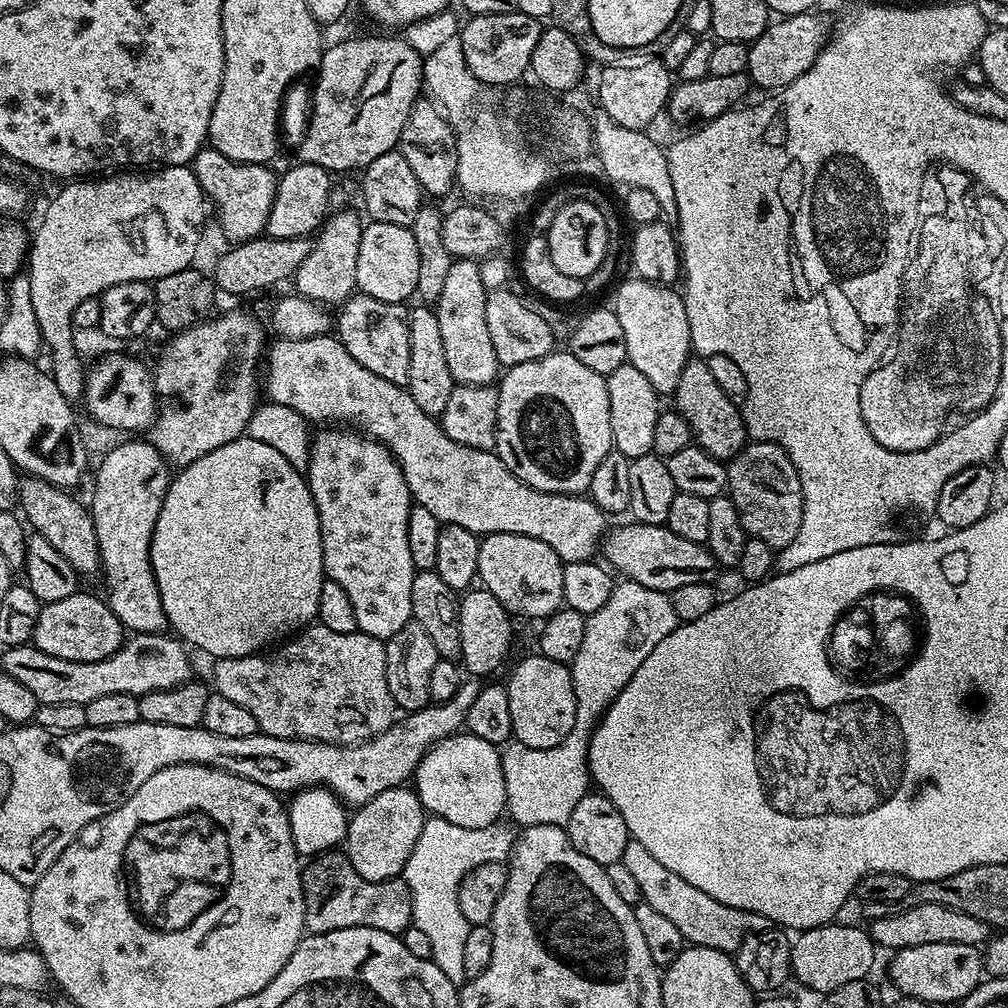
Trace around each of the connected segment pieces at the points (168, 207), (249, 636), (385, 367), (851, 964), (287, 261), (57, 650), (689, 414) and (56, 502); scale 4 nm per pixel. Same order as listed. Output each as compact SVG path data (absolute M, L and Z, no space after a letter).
M165 165L161 168L153 170L146 170L144 174L139 172L124 172L121 174L112 174L101 178L84 178L81 180L72 180L64 187L50 202L48 208L44 212L44 216L40 222L37 232L34 232L32 238L32 245L29 247L27 274L30 297L32 298L32 305L38 326L40 326L40 334L43 345L49 350L50 358L52 360L49 369L50 374L57 383L58 390L61 391L62 396L71 405L77 405L83 401L85 382L87 380L86 366L83 365L81 360L76 356L76 348L74 346L75 329L72 326L73 312L79 303L84 302L90 297L99 297L99 295L110 286L118 285L119 282L128 281L146 281L152 282L167 274L177 273L178 270L191 267L193 253L195 251L196 243L201 233L202 227L206 221L204 215L204 204L206 208L206 197L201 190L200 183L197 176L193 174L189 165Z
M247 434L238 437L234 442L226 442L226 446L218 446L218 450L210 450L210 454L183 465L177 472L180 473L177 476L175 473L168 481L166 498L158 514L158 522L154 522L154 534L150 546L154 582L162 598L162 610L166 610L168 628L185 645L193 649L196 647L198 651L212 656L211 658L221 660L222 658L257 655L261 650L299 633L313 623L318 610L318 594L322 594L322 586L326 577L318 510L314 506L314 498L308 489L305 473L299 468L290 466L290 462L286 462L286 458L282 458L282 454L274 450L274 446L266 446L266 442L258 442Z
M357 291L339 305L334 316L334 335L346 346L354 362L366 370L386 378L386 382L407 385L410 378L410 322L409 309L404 304L382 302L370 294Z
M833 922L817 928L806 928L799 933L800 937L792 940L792 971L812 992L823 994L846 986L846 982L858 982L869 979L876 964L878 949L872 943L871 935L852 924Z
M261 234L252 240L233 243L217 264L214 273L216 287L221 293L229 292L232 296L248 296L251 292L264 292L267 288L282 283L283 280L291 281L298 266L306 262L306 254L310 254L311 249L312 240L302 236L283 240Z
M84 590L70 594L58 602L43 605L34 626L31 643L42 654L66 658L66 662L98 662L110 658L121 648L126 639L124 623L110 610L107 599L91 596Z
M689 359L688 365L678 378L674 399L675 411L682 413L686 418L693 441L699 448L706 450L706 454L728 462L749 443L743 411L733 400L726 398L726 393L718 386L718 382L714 382L714 377L703 359Z
M28 476L20 480L18 508L27 527L35 535L46 538L46 542L50 542L50 546L54 546L54 550L58 550L58 554L62 554L62 558L74 566L77 574L84 577L96 572L97 575L101 571L100 547L96 544L92 513L85 505L83 508L72 495L71 491L39 480L36 476Z

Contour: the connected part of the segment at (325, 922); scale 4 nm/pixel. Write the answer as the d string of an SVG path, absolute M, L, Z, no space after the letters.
M333 850L313 856L303 865L300 877L304 891L304 927L309 933L329 932L330 930L346 930L366 926L374 930L386 930L403 934L412 924L412 899L410 886L406 886L403 878L383 880L382 882L366 882L354 870L343 851Z

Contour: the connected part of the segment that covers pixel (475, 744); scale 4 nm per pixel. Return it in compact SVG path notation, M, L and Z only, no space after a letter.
M467 730L434 745L416 767L414 777L414 791L420 795L425 813L441 816L446 822L454 822L454 826L466 826L470 830L497 823L506 812L500 754L497 745Z

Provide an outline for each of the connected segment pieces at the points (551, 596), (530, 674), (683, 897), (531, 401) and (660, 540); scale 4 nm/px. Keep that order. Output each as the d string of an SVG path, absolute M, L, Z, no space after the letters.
M490 532L480 541L476 575L482 587L490 594L494 594L494 598L498 598L498 602L502 602L502 606L513 617L537 616L537 618L543 618L564 604L562 594L564 566L565 561L560 560L558 554L554 554L554 550L550 550L550 546L546 546L546 542L542 542L538 538L530 538L517 532Z
M539 654L520 660L506 679L510 698L510 722L513 737L526 748L558 746L574 730L576 717L576 691L572 681L572 669L554 658Z
M629 839L622 862L626 871L638 882L641 901L665 916L689 945L734 954L750 934L770 927L770 921L762 914L726 906L726 902L710 898L710 894L698 890L698 886L690 886L686 878L678 878L674 870L662 866L662 862L658 862L658 858L654 858L654 854L650 854L650 850L642 846L642 842Z
M553 350L548 356L538 358L534 362L522 362L518 366L507 369L498 380L498 418L496 419L496 446L494 449L500 461L509 468L522 482L529 484L534 490L539 492L557 492L574 496L587 493L590 486L590 478L594 478L594 470L598 470L598 462L606 458L606 454L613 451L612 427L610 426L610 394L608 393L608 381L590 366L585 366L583 362L578 362L570 350Z
M627 523L618 525L613 532L611 529L602 541L602 556L604 552L607 567L617 573L620 571L621 577L638 582L650 590L669 594L678 590L678 586L690 586L694 582L712 584L715 581L718 565L705 545L689 542L663 524Z

